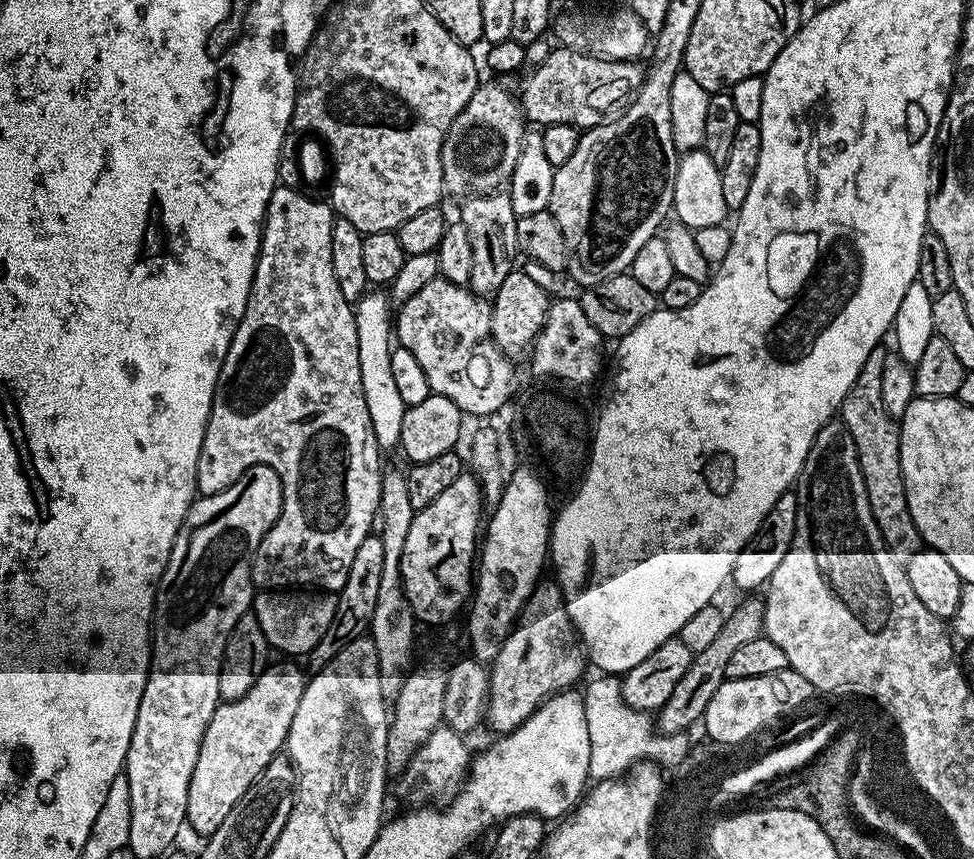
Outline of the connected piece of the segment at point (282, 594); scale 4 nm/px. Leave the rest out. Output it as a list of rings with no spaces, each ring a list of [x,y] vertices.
[[[260,590],[255,593],[251,611],[258,618],[258,626],[262,626],[262,634],[266,634],[269,645],[280,652],[285,652],[288,658],[304,658],[318,646],[322,634],[330,630],[330,622],[334,622],[336,613],[337,593],[323,590]]]

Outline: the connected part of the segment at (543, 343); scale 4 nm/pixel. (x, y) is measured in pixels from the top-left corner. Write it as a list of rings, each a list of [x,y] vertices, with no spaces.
[[[579,299],[551,301],[544,329],[538,333],[530,349],[532,372],[536,376],[553,376],[556,380],[569,380],[572,384],[588,384],[600,372],[604,360],[605,337],[586,318]]]

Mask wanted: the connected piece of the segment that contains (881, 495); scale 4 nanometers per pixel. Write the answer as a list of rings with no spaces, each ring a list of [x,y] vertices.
[[[881,346],[870,350],[870,358],[862,362],[862,370],[858,370],[858,378],[854,378],[854,386],[840,403],[839,419],[843,420],[846,430],[850,430],[850,438],[854,438],[854,446],[858,454],[858,466],[862,470],[862,482],[866,486],[866,498],[870,502],[870,514],[874,514],[874,522],[880,531],[884,544],[897,558],[907,558],[922,546],[918,526],[914,526],[914,518],[910,514],[910,506],[906,502],[906,486],[902,474],[902,454],[900,453],[900,426],[897,417],[886,414],[886,406],[882,406],[882,366],[890,354],[887,347]]]

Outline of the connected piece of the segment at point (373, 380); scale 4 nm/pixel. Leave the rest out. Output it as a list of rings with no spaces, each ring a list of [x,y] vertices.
[[[384,290],[365,292],[355,301],[354,311],[358,330],[358,374],[362,374],[362,394],[366,398],[366,410],[370,413],[370,426],[381,450],[395,449],[400,442],[406,405],[402,402],[390,367],[394,347],[394,308],[389,293]]]

